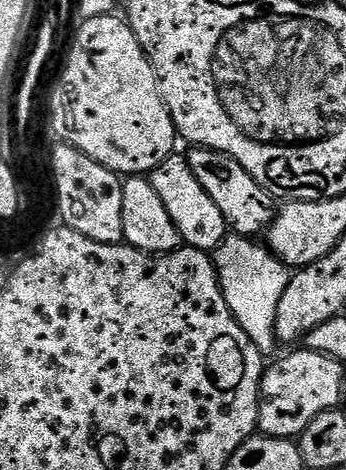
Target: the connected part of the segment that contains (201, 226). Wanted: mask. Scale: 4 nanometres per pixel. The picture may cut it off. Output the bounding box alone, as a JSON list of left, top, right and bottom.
[149,153,229,253]

